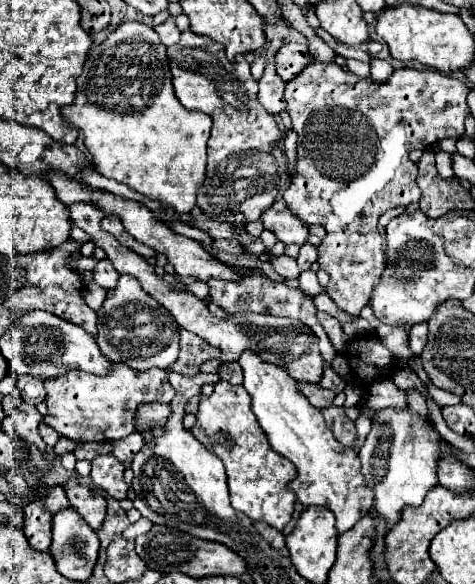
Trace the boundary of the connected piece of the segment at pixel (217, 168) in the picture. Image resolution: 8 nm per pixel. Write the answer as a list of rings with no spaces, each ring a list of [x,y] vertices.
[[[191,30],[181,32],[181,40],[167,48],[169,66],[173,74],[173,90],[185,108],[201,110],[213,118],[209,148],[207,148],[207,174],[203,186],[197,190],[197,206],[207,218],[219,214],[243,214],[247,222],[259,220],[261,210],[269,208],[279,190],[289,184],[287,156],[283,150],[283,134],[273,116],[257,102],[257,80],[251,76],[245,56],[227,60],[225,48],[205,36],[195,36]]]

